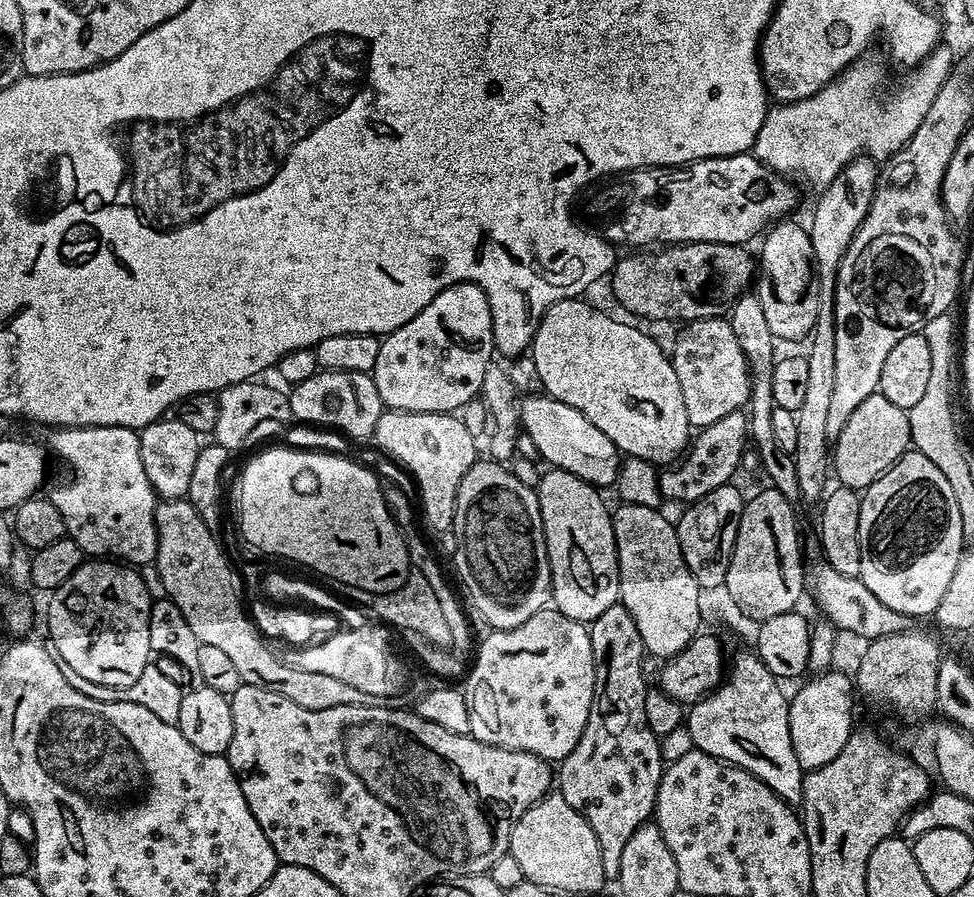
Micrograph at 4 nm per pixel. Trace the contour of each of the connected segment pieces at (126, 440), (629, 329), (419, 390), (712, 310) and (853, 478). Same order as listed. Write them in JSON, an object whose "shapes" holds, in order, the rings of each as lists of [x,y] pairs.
{"shapes":[[[[90,426],[89,428],[56,428],[47,447],[69,468],[68,480],[56,484],[46,492],[46,499],[58,506],[67,539],[80,547],[88,558],[111,558],[128,566],[151,565],[158,550],[156,533],[156,505],[158,497],[146,478],[142,467],[140,434],[137,429],[122,426]]],[[[577,298],[554,302],[534,334],[530,355],[543,391],[558,402],[581,411],[625,457],[644,459],[655,466],[675,465],[689,447],[690,425],[686,418],[686,402],[682,402],[682,386],[678,386],[678,374],[674,374],[669,353],[665,349],[663,352],[659,342],[642,329],[623,324],[591,308],[586,301]]],[[[455,284],[442,290],[406,326],[383,337],[378,350],[378,362],[370,373],[374,386],[382,398],[385,409],[394,412],[447,412],[455,413],[472,399],[481,395],[486,368],[494,363],[494,334],[490,302],[476,284]]],[[[688,241],[687,244],[669,245],[657,250],[644,250],[642,254],[630,254],[626,257],[624,255],[617,259],[615,267],[610,273],[610,281],[612,280],[612,292],[619,304],[630,313],[646,318],[648,320],[684,320],[683,322],[691,322],[694,320],[709,320],[719,319],[723,317],[728,308],[735,304],[737,298],[743,295],[750,287],[756,278],[758,270],[758,264],[755,255],[748,252],[748,248],[745,245],[730,244],[730,243],[718,243],[718,242],[700,242],[694,243]]],[[[879,394],[866,398],[842,426],[834,440],[834,476],[846,488],[863,490],[878,479],[892,463],[909,451],[910,426],[905,409],[894,406],[890,398]]]]}

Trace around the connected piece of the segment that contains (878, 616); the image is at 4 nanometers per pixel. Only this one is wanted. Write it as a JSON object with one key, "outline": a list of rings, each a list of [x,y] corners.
{"outline":[[[817,560],[817,564],[807,565],[806,588],[810,596],[816,599],[817,606],[824,611],[821,612],[823,619],[829,620],[841,633],[849,632],[852,636],[861,636],[861,641],[867,642],[882,638],[886,634],[911,632],[917,627],[917,617],[890,610],[886,602],[878,602],[878,598],[874,598],[874,594],[866,590],[859,576],[838,574],[838,570],[834,570],[834,566],[830,566],[827,560]]]}

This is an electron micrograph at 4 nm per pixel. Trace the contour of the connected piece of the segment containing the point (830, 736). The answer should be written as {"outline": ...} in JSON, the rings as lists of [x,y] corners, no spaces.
{"outline":[[[829,670],[813,675],[813,680],[805,679],[796,693],[791,693],[788,701],[788,717],[790,718],[790,742],[794,742],[794,754],[798,754],[800,767],[811,770],[818,766],[826,766],[826,762],[834,762],[838,754],[842,754],[842,746],[852,736],[852,692],[854,696],[854,684],[837,670]]]}

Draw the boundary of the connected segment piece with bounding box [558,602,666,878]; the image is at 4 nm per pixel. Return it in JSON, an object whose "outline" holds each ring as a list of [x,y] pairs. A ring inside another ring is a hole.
{"outline":[[[619,602],[614,606],[610,606],[610,610],[604,611],[599,618],[591,621],[590,631],[592,634],[592,649],[596,659],[596,693],[594,694],[594,702],[590,706],[590,718],[586,718],[586,730],[582,730],[582,738],[578,738],[578,746],[574,746],[574,750],[570,750],[570,754],[565,760],[559,761],[558,795],[566,798],[566,802],[570,802],[570,806],[574,806],[574,810],[578,810],[578,814],[582,814],[582,818],[586,818],[586,822],[590,822],[590,830],[594,830],[594,838],[598,838],[598,850],[602,850],[602,870],[605,877],[616,878],[620,875],[622,854],[626,842],[630,842],[630,838],[634,835],[634,830],[638,830],[638,826],[649,823],[650,817],[656,811],[658,786],[666,767],[666,760],[660,757],[661,741],[654,734],[654,730],[650,730],[650,722],[646,722],[646,694],[649,689],[649,685],[644,684],[646,653],[642,642],[642,634],[638,634],[638,626],[634,626],[634,618],[630,614],[630,610],[626,610],[623,604]]]}

